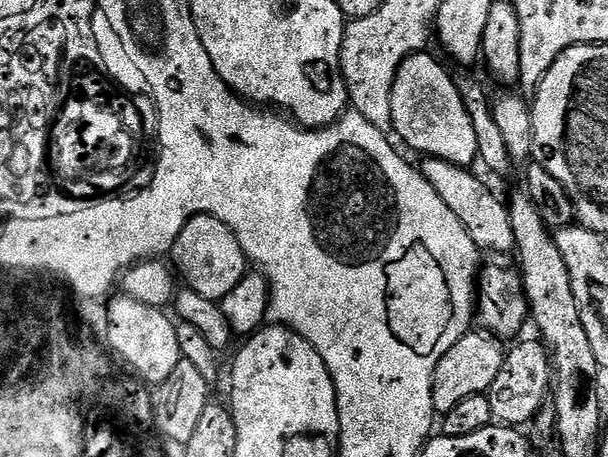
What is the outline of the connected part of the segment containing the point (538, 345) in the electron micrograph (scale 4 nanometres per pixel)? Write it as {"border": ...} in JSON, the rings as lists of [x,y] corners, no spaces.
{"border":[[[542,340],[523,341],[506,352],[505,363],[495,375],[487,394],[491,403],[494,422],[510,427],[525,427],[542,409],[546,408],[554,384],[552,360],[548,346]]]}

